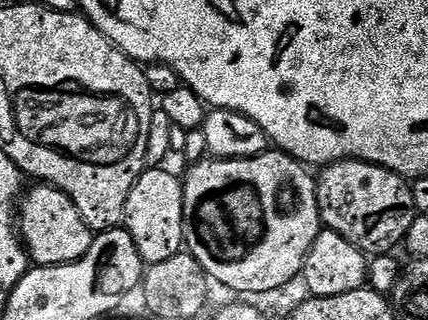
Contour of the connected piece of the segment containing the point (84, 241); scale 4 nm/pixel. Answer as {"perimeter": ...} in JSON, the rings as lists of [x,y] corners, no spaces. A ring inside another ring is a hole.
{"perimeter":[[[33,185],[24,192],[19,203],[19,230],[26,251],[34,264],[54,267],[60,263],[74,263],[91,249],[95,235],[85,224],[75,201],[57,187]]]}

